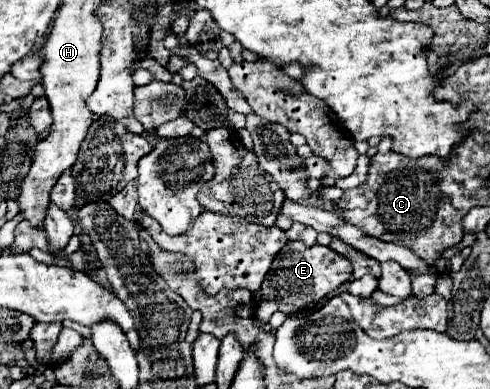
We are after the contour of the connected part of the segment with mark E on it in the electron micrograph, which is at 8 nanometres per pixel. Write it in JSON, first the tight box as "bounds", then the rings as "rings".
{"bounds":[262,241,352,315],"rings":[[[290,241],[274,259],[266,281],[262,283],[262,301],[276,301],[280,311],[286,315],[294,315],[300,311],[312,311],[318,307],[318,303],[338,289],[342,283],[352,279],[352,267],[348,259],[342,259],[342,255],[334,253],[330,247],[314,245],[304,247],[298,241]]]}

